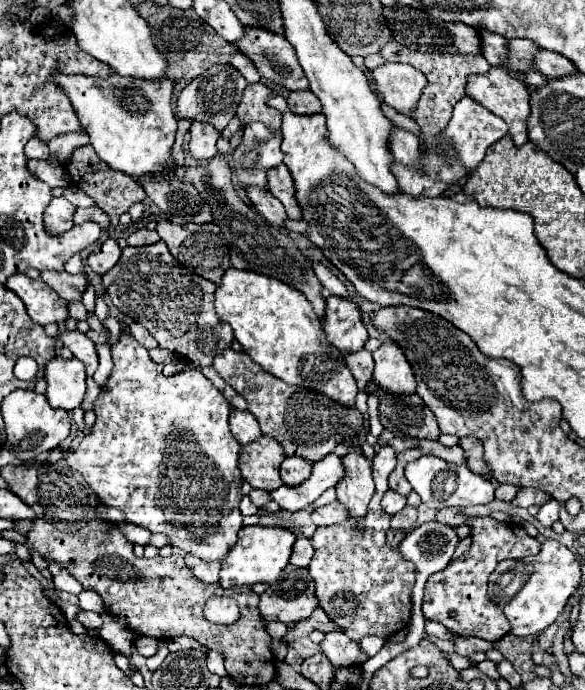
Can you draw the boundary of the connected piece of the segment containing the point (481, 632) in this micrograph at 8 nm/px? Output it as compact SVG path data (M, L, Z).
M455 507L443 508L437 513L435 519L454 528L468 524L472 530L470 532L472 544L462 558L452 560L442 572L436 572L426 582L426 594L424 594L424 604L422 604L424 616L440 622L448 632L458 634L458 636L466 636L466 638L476 636L488 642L496 642L504 638L510 632L510 622L506 620L504 612L496 604L490 602L486 594L488 576L494 572L496 564L506 558L522 560L522 558L538 554L540 542L528 536L520 524L498 522L494 518L466 516L458 512Z

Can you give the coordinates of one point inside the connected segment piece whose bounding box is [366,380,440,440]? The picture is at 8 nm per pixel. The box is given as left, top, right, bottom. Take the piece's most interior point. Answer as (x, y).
(407, 413)

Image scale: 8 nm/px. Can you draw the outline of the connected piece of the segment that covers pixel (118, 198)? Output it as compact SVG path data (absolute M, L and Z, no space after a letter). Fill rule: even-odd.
M80 146L72 152L70 156L70 164L68 164L68 174L72 180L72 186L84 190L88 196L94 198L96 206L102 208L108 216L112 224L118 224L120 214L128 212L128 208L136 202L142 202L146 198L146 194L142 192L142 186L136 184L134 178L122 174L122 172L114 172L112 168L106 168L106 164L102 164L102 160L98 160L94 148L88 146Z

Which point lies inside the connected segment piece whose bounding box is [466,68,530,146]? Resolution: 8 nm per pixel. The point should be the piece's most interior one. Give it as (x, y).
(496, 90)

